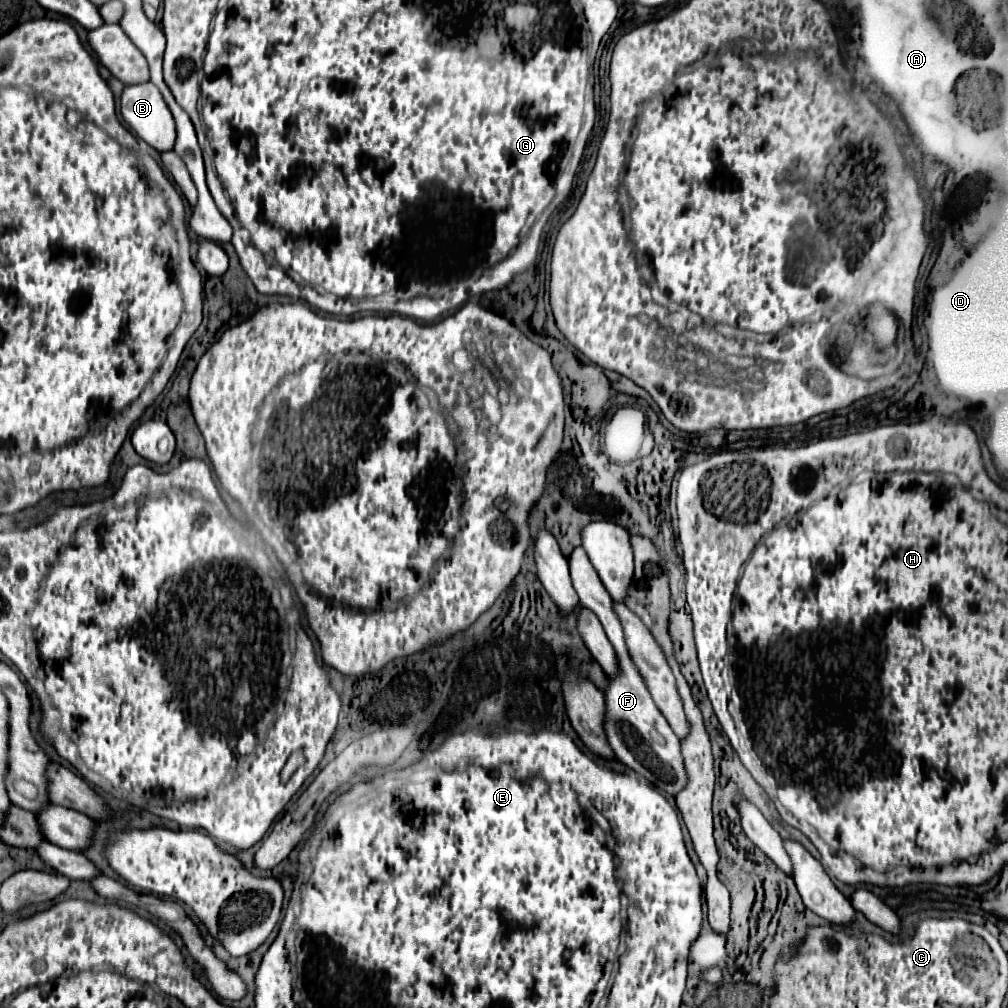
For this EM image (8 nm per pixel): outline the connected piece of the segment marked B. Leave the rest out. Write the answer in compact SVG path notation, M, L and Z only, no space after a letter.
M144 82L144 84L132 84L132 86L124 86L124 92L120 96L120 114L122 120L128 124L128 128L142 138L148 146L156 148L158 152L164 150L172 150L174 140L176 140L176 128L174 128L174 118L160 94L160 90L152 84L152 82Z

